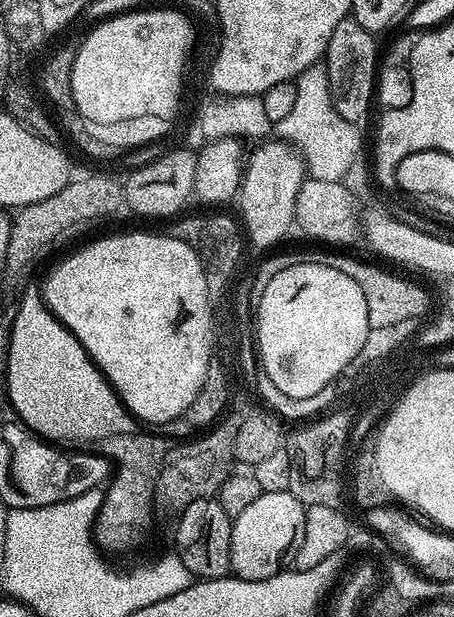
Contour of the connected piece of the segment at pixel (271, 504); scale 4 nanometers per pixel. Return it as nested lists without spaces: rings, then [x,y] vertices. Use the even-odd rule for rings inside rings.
[[[287,490],[269,494],[261,492],[258,500],[254,500],[254,504],[250,504],[250,508],[246,508],[246,512],[242,512],[233,521],[230,540],[231,573],[247,582],[266,580],[281,573],[300,546],[305,509]]]

